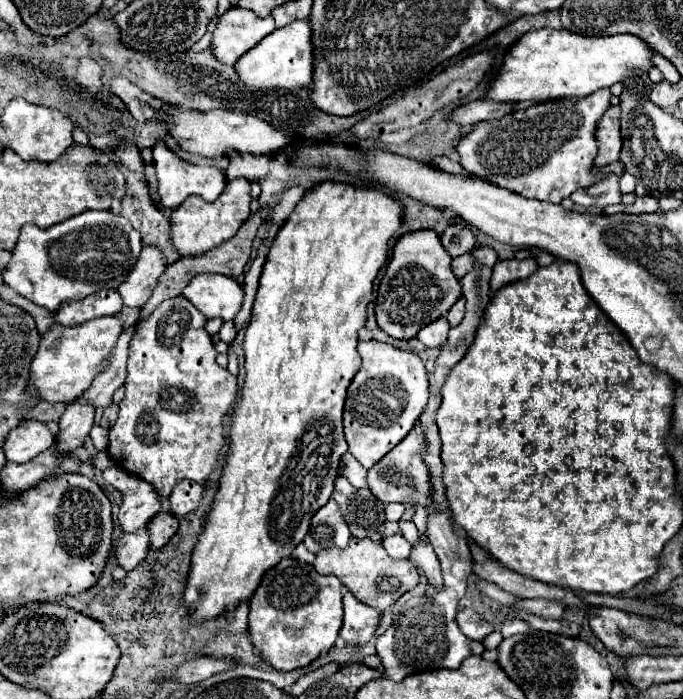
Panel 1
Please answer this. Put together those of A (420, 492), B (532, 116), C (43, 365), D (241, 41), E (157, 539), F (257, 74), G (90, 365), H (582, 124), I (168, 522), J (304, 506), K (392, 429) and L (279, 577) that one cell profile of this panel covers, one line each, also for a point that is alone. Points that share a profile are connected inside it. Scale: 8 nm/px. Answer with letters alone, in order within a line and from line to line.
A
B H
C G
D
E I
F
J
K
L

